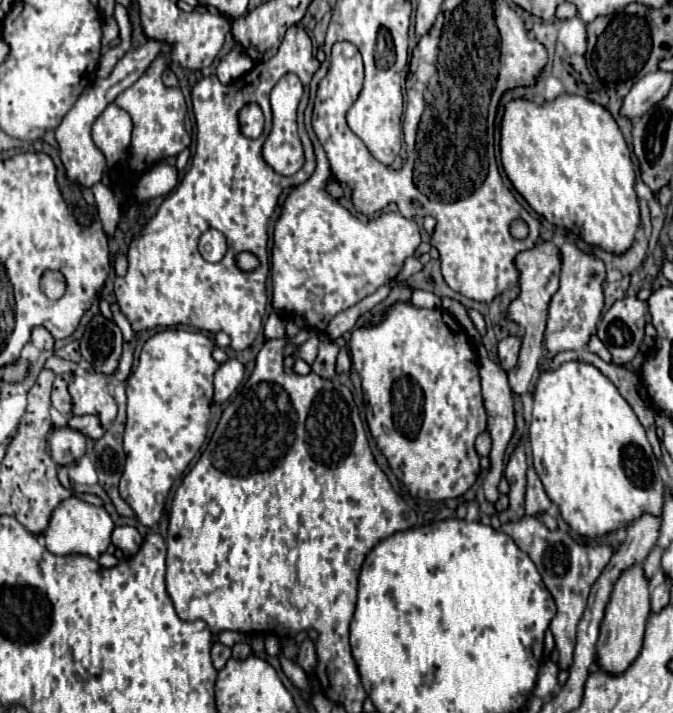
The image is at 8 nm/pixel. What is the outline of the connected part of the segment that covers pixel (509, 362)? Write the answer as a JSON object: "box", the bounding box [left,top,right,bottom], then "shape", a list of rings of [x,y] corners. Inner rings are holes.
{"box":[498,337,520,373],"shape":[[[506,337],[498,343],[498,365],[508,373],[516,361],[518,361],[518,351],[520,351],[520,339],[518,337]]]}

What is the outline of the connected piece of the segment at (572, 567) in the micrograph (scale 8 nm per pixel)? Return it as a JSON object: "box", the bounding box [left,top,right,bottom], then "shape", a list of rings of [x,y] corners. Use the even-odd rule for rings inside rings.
{"box":[502,517,612,669],"shape":[[[524,517],[516,523],[504,523],[502,531],[514,539],[514,543],[530,555],[534,561],[538,573],[542,575],[542,581],[546,583],[548,591],[552,593],[556,601],[556,615],[550,623],[550,631],[554,635],[556,647],[560,651],[560,669],[568,669],[572,663],[574,643],[576,643],[576,627],[578,621],[586,609],[586,599],[590,593],[590,587],[598,579],[598,575],[604,571],[606,563],[612,557],[612,547],[608,545],[586,545],[572,539],[568,533],[562,531],[550,531],[538,517]]]}

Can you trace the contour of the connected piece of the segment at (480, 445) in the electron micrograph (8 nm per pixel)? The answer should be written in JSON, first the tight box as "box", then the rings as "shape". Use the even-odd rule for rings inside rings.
{"box":[476,431,492,457],"shape":[[[488,431],[480,433],[478,439],[476,439],[476,451],[478,451],[478,455],[480,455],[480,457],[486,457],[486,455],[490,453],[490,447],[492,447],[490,433],[488,433]]]}

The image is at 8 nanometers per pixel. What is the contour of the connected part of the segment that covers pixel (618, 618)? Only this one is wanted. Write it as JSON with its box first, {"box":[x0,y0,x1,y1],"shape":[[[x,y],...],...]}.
{"box":[596,565,650,675],"shape":[[[634,565],[622,573],[622,577],[616,581],[610,603],[606,607],[606,615],[600,627],[600,637],[596,643],[598,651],[598,665],[602,671],[610,675],[624,673],[632,661],[638,657],[642,649],[644,639],[644,627],[650,615],[650,589],[648,581],[644,577],[644,571],[640,565]]]}

